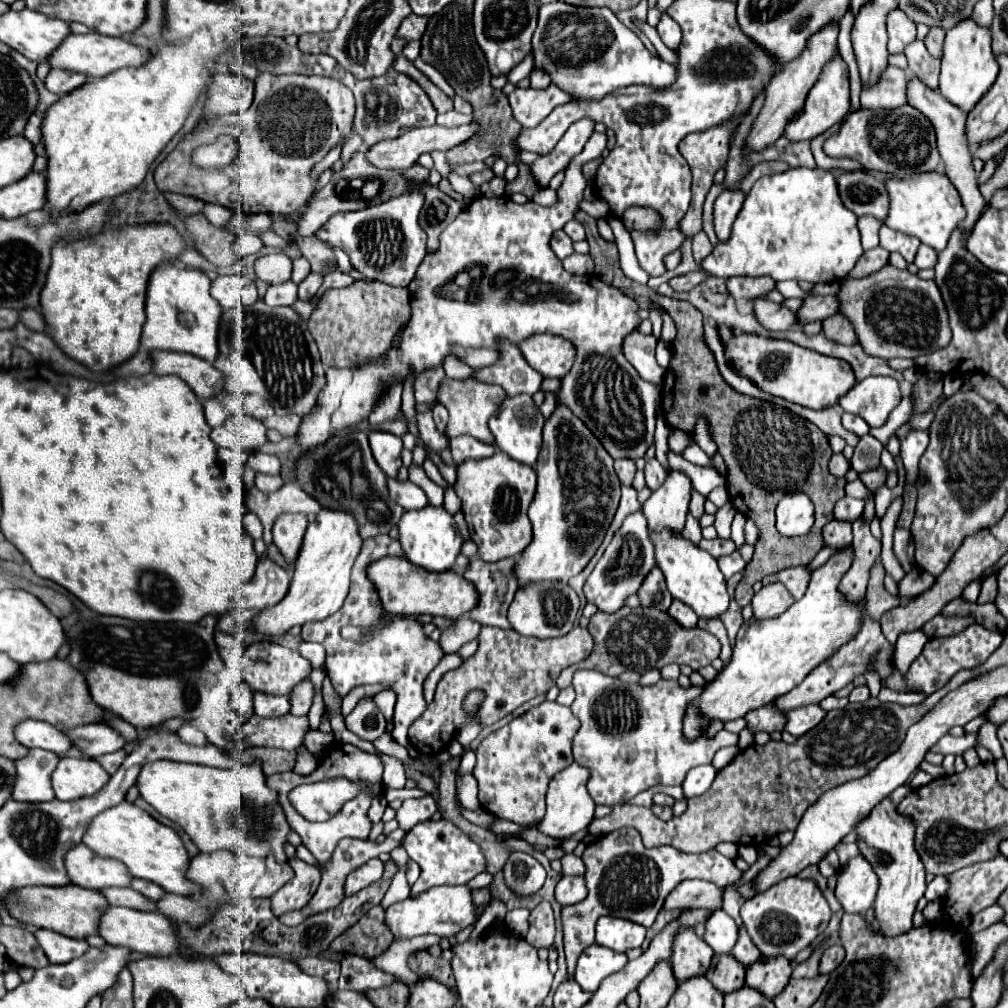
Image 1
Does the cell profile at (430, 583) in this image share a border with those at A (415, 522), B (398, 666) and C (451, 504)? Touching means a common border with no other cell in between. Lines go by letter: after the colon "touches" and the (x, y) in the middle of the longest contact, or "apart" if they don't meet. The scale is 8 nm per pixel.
A: touches (425, 569)
B: touches (376, 589)
C: apart

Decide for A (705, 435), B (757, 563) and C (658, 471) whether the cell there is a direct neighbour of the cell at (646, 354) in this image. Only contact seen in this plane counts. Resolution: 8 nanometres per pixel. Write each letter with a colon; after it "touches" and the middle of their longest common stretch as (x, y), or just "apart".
A: apart
B: touches (663, 376)
C: apart

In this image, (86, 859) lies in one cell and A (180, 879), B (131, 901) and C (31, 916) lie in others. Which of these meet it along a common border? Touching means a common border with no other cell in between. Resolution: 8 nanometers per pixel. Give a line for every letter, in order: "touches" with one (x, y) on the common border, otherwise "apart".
A: touches (108, 857)
B: touches (116, 886)
C: touches (85, 887)

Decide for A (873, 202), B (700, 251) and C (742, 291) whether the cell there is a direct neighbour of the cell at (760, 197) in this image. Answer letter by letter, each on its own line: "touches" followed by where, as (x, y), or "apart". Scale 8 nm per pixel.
A: touches (842, 201)
B: touches (707, 254)
C: touches (752, 276)

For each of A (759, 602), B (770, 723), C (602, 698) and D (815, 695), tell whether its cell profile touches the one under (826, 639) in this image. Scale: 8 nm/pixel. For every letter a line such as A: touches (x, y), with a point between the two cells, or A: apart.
A: touches (775, 616)
B: touches (756, 708)
C: touches (685, 716)
D: touches (821, 662)

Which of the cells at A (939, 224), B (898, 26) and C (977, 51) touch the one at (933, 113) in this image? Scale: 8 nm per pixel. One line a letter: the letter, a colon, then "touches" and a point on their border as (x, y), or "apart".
A: touches (959, 195)
B: apart
C: touches (950, 101)

